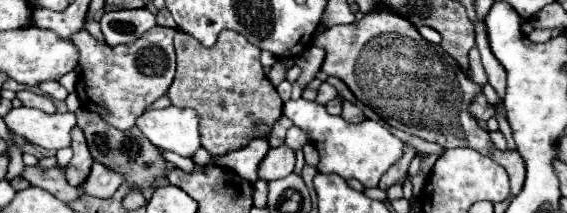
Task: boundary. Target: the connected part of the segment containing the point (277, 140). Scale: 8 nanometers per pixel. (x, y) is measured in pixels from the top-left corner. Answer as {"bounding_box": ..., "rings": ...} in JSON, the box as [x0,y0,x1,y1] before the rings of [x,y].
{"bounding_box":[267,116,293,146],"rings":[[[281,116],[281,118],[275,122],[275,126],[273,126],[267,142],[269,142],[271,146],[281,146],[281,144],[285,142],[285,134],[287,134],[287,130],[289,130],[291,126],[293,126],[291,120],[287,120],[285,116]]]}

